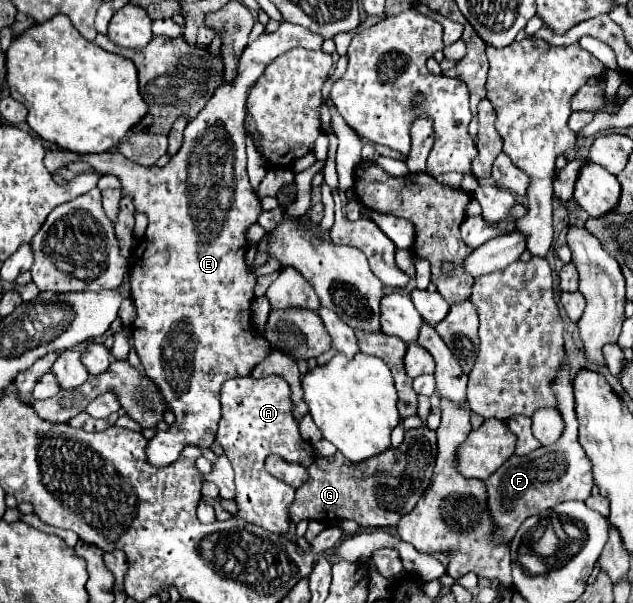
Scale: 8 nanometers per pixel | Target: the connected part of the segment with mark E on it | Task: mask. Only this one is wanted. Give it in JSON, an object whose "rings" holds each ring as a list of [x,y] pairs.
{"rings":[[[281,23],[275,33],[261,33],[249,47],[245,47],[239,59],[237,79],[229,85],[223,83],[205,109],[189,121],[185,127],[185,139],[179,153],[165,167],[141,167],[121,153],[101,153],[101,155],[73,155],[69,151],[49,151],[45,155],[45,167],[55,173],[71,161],[85,161],[95,171],[113,173],[123,183],[123,195],[131,195],[137,211],[149,217],[145,239],[141,239],[129,257],[129,283],[131,299],[137,309],[137,319],[133,323],[133,347],[145,367],[145,373],[157,383],[165,401],[171,405],[177,421],[167,433],[157,433],[149,439],[147,461],[157,467],[165,467],[179,459],[179,453],[187,443],[211,447],[217,435],[217,423],[221,419],[219,389],[223,381],[233,377],[249,375],[253,365],[261,363],[269,355],[269,343],[251,325],[251,303],[255,299],[255,275],[247,271],[245,251],[247,251],[247,229],[257,223],[261,213],[261,203],[253,193],[247,177],[247,155],[245,155],[245,99],[247,87],[261,77],[265,67],[281,53],[303,47],[321,49],[323,37],[301,29],[293,23]]]}

